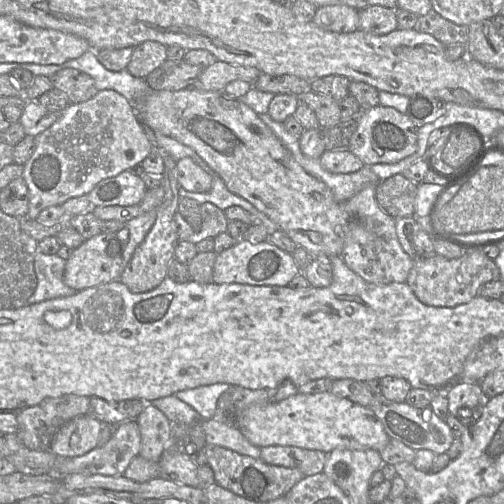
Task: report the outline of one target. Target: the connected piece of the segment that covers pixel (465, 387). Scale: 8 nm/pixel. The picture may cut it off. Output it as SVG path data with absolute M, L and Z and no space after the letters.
M478 382L455 384L444 394L448 400L448 413L465 426L480 417L483 407L490 399L482 392Z

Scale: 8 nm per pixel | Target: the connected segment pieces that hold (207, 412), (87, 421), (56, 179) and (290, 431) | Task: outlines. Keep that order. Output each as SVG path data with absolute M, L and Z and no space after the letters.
M215 383L181 390L174 395L190 405L199 414L201 420L207 420L214 418L218 399L230 386L226 383Z
M92 414L78 416L63 424L50 444L56 456L82 456L98 446L102 423Z
M100 90L86 102L70 103L52 126L35 136L35 150L23 165L29 197L26 218L35 220L47 207L88 194L102 180L141 164L153 148L135 107L118 92Z
M330 391L316 394L298 392L281 401L252 405L242 413L238 429L251 444L260 448L295 446L326 454L337 448L380 451L390 441L382 423L368 406L361 406Z

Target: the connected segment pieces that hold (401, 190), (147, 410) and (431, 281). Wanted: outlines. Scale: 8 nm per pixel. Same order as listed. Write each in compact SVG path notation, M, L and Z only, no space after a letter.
M402 174L393 175L376 186L376 201L393 218L414 216L417 185Z
M145 404L136 420L141 435L139 455L149 461L158 462L164 451L175 445L170 421L153 404Z
M482 249L464 251L459 258L449 259L435 254L428 258L414 258L406 283L423 303L436 307L455 307L468 303L478 294L481 285L501 279L495 262Z

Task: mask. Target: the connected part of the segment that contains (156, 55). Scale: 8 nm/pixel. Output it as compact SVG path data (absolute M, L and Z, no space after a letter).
M143 42L134 47L126 70L135 77L145 79L168 59L166 50L167 46L159 42Z

